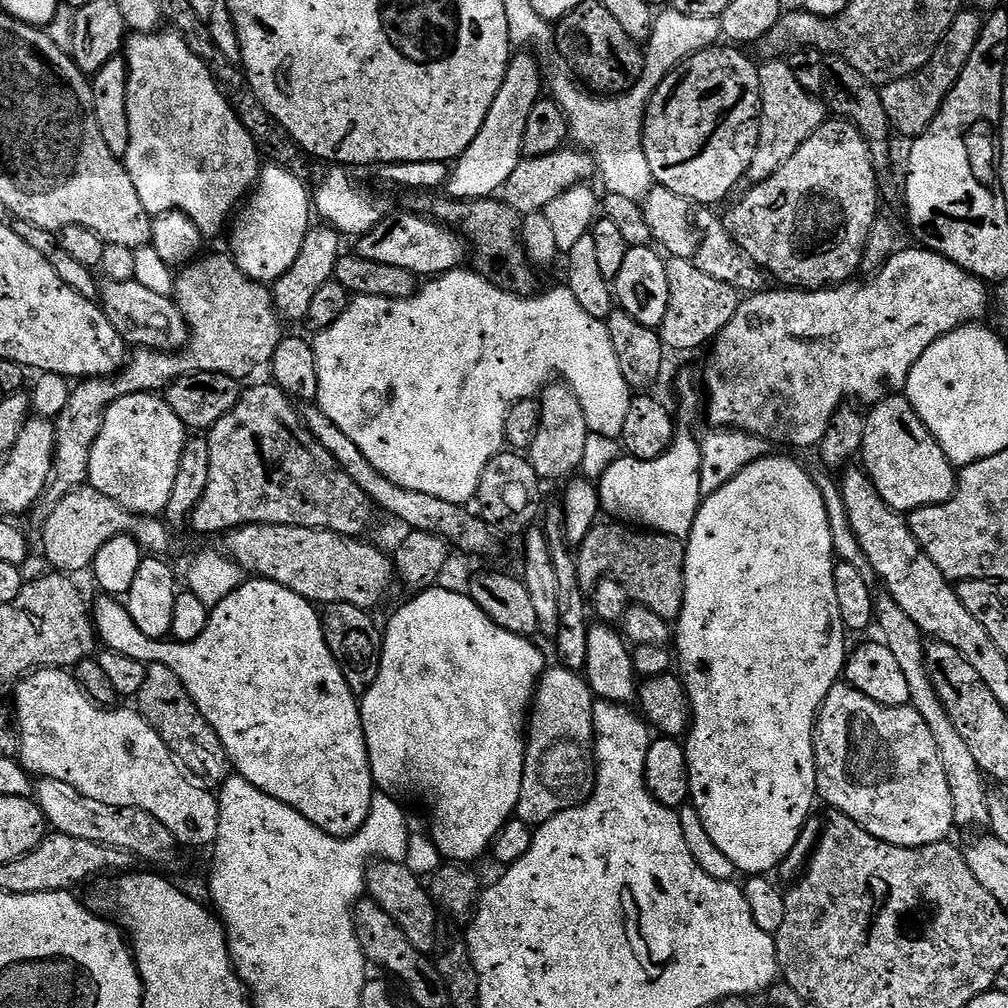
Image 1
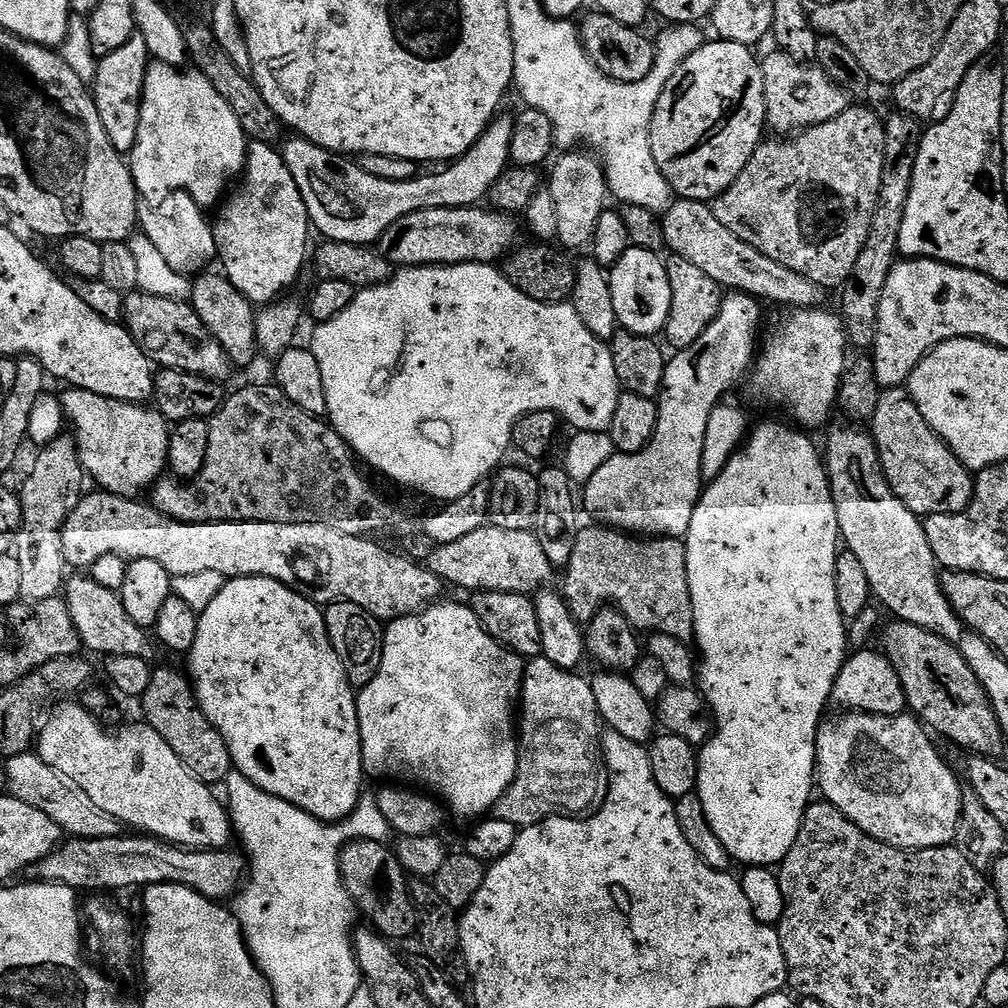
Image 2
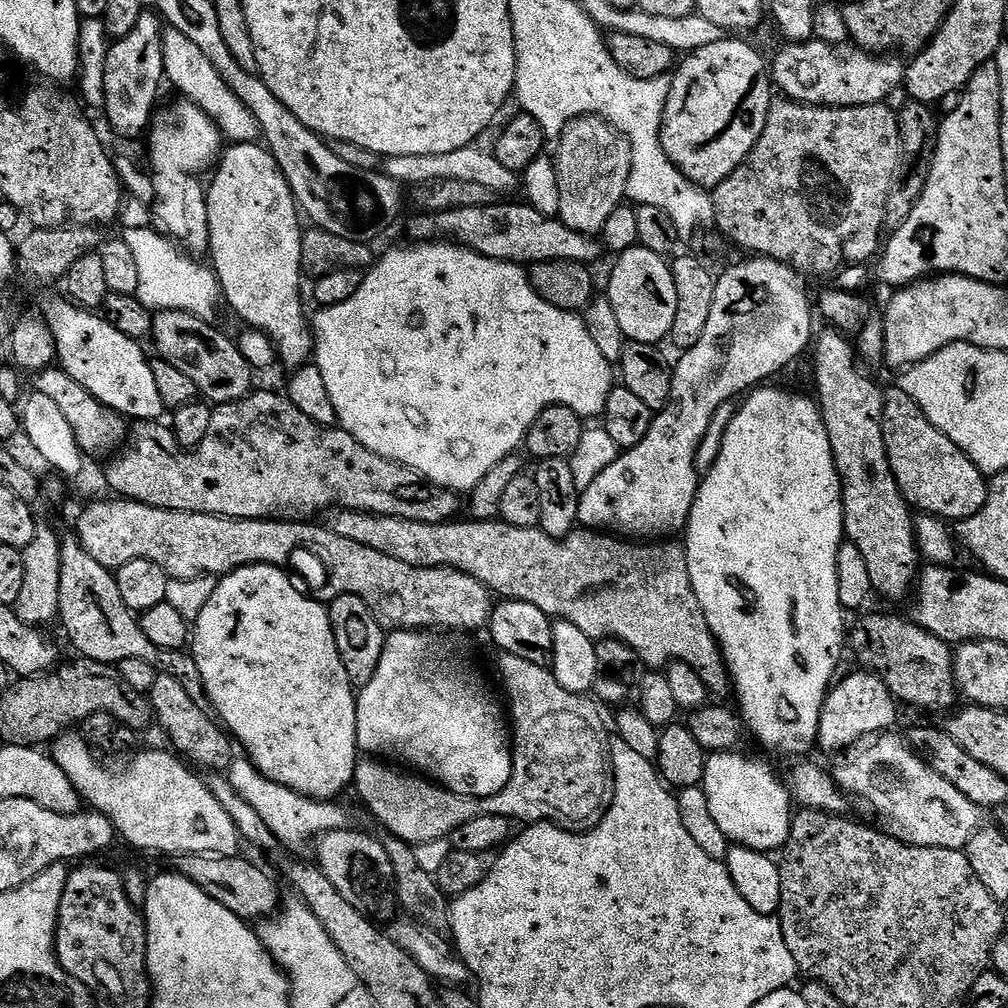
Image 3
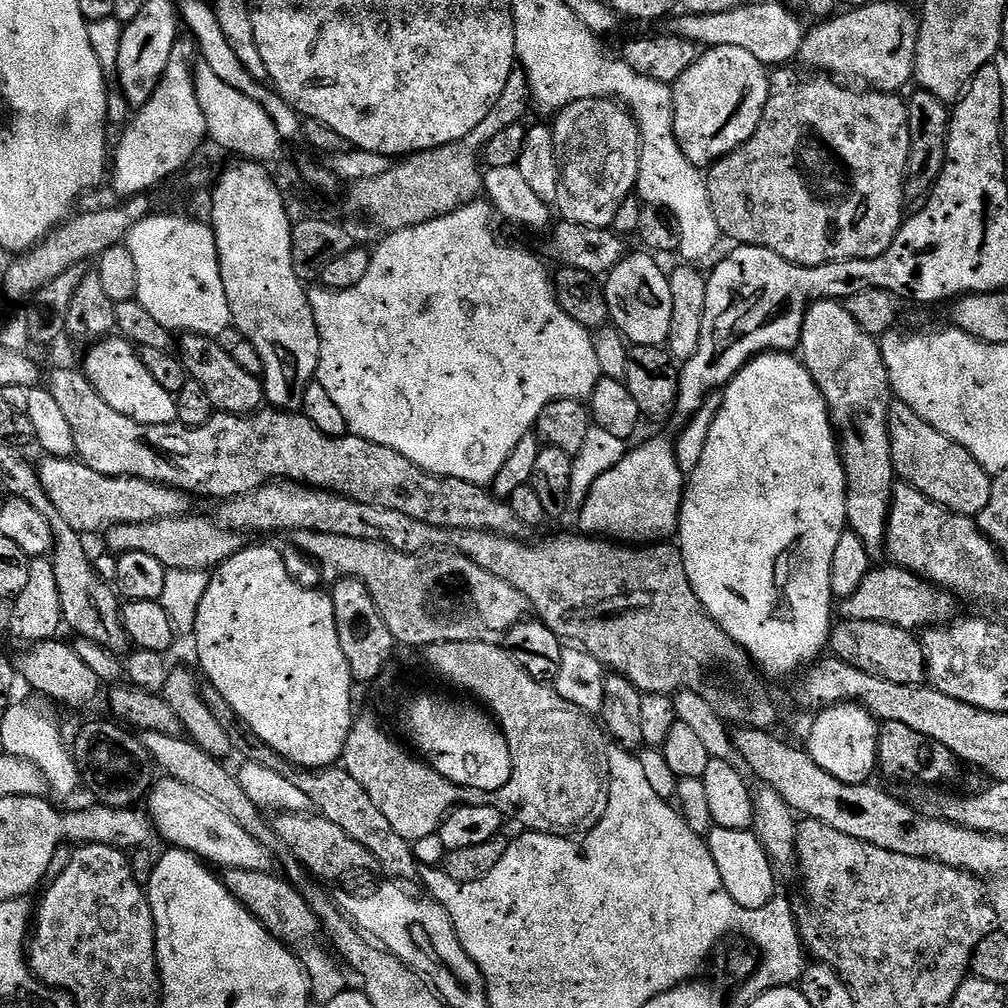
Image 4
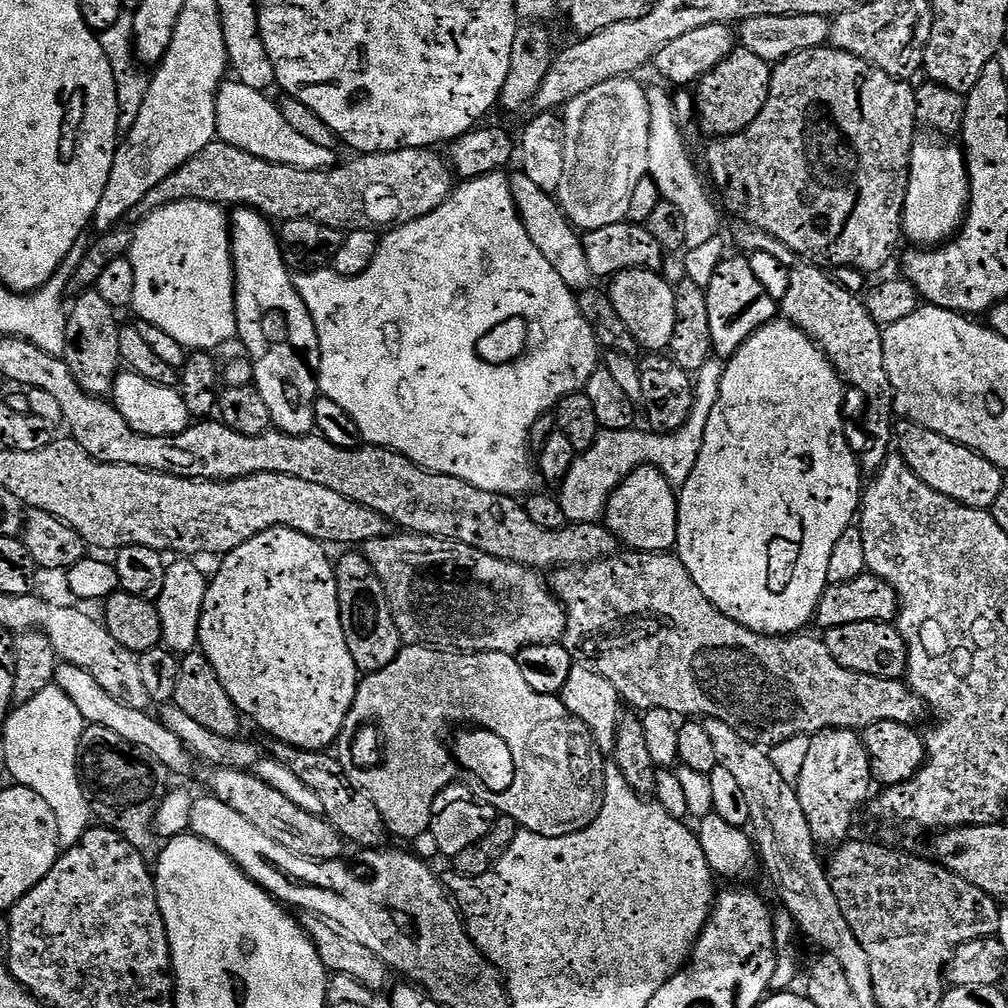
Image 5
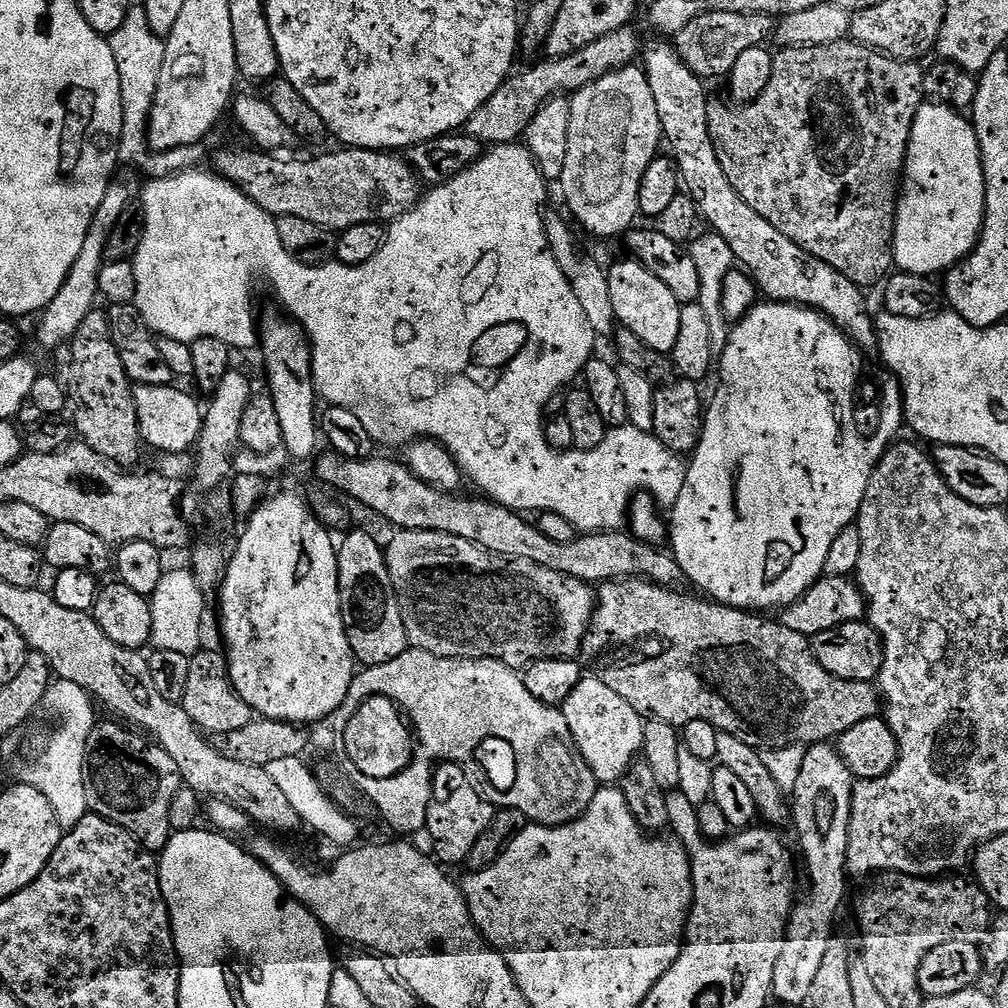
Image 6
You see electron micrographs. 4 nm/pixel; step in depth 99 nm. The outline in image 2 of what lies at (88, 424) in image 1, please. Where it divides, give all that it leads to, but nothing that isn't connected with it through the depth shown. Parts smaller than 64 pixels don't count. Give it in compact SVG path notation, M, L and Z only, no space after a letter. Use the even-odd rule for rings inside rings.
M205 270L195 277L190 284L190 303L202 318L202 322L214 334L214 338L226 350L228 359L233 365L248 364L258 356L256 347L256 314L257 309L238 289L230 283L227 276L219 271ZM61 434L58 439L39 449L36 461L28 472L28 481L18 488L18 495L22 502L22 522L19 532L14 536L14 555L18 558L18 566L22 573L22 594L20 600L24 602L42 602L46 598L60 596L66 583L66 569L68 563L62 554L62 526L66 518L78 506L78 502L85 496L86 473L84 464L80 460L80 449L71 435Z

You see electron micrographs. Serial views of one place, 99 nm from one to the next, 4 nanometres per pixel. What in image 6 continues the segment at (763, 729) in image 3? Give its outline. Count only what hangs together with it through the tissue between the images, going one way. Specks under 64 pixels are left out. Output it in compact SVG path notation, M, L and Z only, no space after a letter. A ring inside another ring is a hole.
M757 303L729 331L728 345L718 359L720 385L716 388L716 397L707 405L698 446L687 461L688 473L686 483L682 485L682 494L678 494L678 502L670 509L670 551L684 572L684 580L697 584L705 597L730 608L783 610L799 596L806 594L806 590L810 590L810 586L814 586L814 582L824 575L826 557L830 554L834 538L838 538L838 534L842 534L842 530L853 524L860 515L862 498L866 494L866 486L870 486L876 464L899 437L896 435L900 427L903 429L906 424L904 393L900 391L900 385L895 379L888 378L884 384L884 393L880 396L880 421L876 424L876 433L864 440L863 434L856 429L856 387L860 384L860 356L861 349L841 332L834 321L812 308L802 308L798 304Z

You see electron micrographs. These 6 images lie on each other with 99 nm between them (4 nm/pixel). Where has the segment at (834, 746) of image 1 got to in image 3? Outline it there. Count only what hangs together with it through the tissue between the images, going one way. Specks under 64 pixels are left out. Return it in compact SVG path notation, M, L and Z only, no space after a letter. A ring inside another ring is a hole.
M880 734L871 741L869 748L861 750L857 756L849 758L845 764L834 768L834 779L836 785L849 797L857 796L865 800L878 815L884 819L883 827L889 836L895 836L904 844L913 844L923 848L959 848L964 849L970 842L972 835L982 826L982 810L966 794L954 790L942 774L938 774L928 761L923 760L918 753L909 746L903 735Z

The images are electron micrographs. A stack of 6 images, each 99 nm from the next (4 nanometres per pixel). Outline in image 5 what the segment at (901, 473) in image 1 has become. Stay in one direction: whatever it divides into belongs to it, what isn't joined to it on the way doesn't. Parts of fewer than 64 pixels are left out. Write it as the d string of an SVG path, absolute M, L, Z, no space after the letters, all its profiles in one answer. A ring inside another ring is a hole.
M901 419L895 425L894 448L930 490L938 490L938 494L946 494L946 498L971 508L991 509L1006 483L1005 473L997 464L958 442L950 442L950 438L942 438L942 434L934 434L934 430L926 430L926 426L918 426L913 420Z

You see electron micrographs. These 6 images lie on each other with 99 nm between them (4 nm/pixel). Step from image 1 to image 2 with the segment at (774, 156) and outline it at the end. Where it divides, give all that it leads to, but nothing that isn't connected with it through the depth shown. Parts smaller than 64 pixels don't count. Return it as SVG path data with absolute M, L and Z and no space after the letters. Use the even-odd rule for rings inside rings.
M772 50L768 57L763 57L762 86L766 98L766 124L776 134L796 134L813 124L830 122L838 114L842 114L850 106L849 93L837 86L827 72L812 62L795 60L790 54Z

